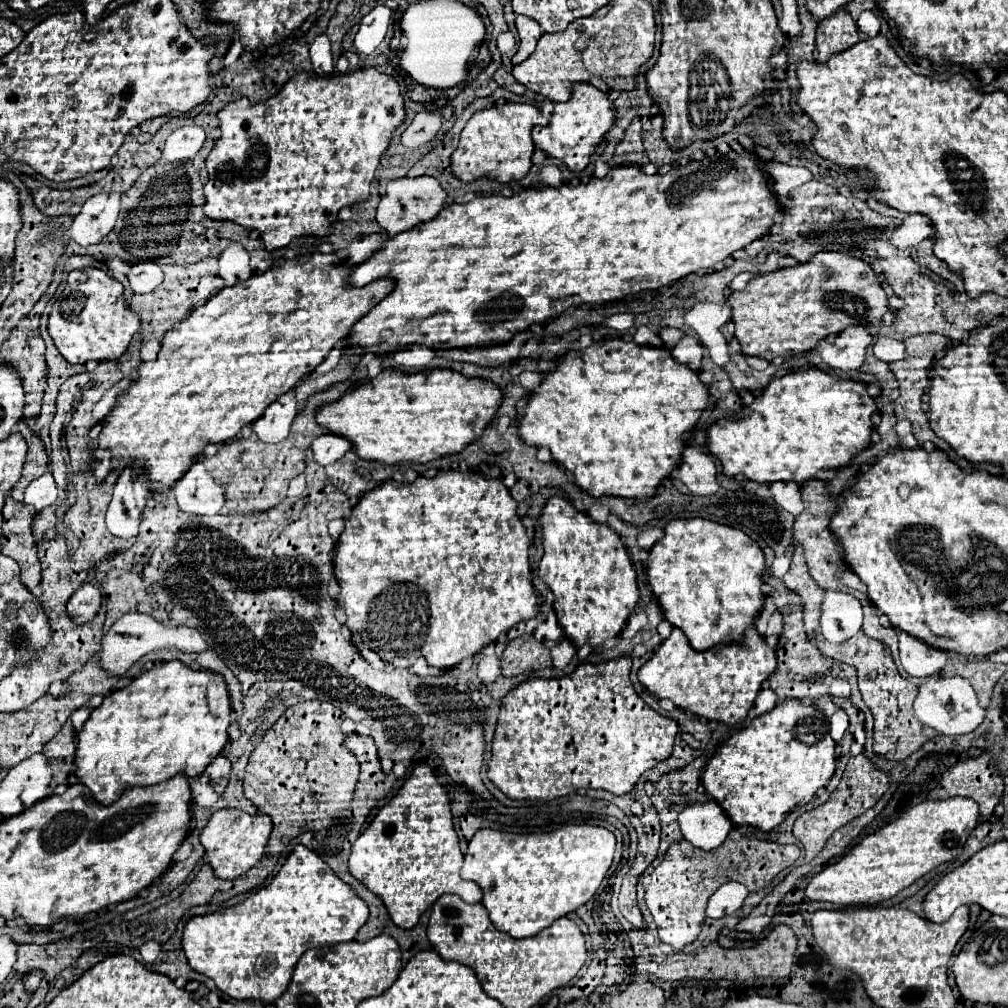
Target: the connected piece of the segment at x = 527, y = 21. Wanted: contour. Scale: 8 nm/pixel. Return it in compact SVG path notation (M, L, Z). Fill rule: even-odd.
M517 16L515 24L517 24L517 32L519 32L519 50L511 58L511 62L521 64L523 60L527 60L533 54L543 30L537 22L531 22L531 18L527 18L527 16Z

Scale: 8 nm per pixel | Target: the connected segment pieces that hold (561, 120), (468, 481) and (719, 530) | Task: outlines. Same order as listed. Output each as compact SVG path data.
M575 84L573 94L567 102L557 102L549 126L533 128L533 142L547 156L561 160L569 172L581 172L591 162L591 154L603 142L609 128L615 124L613 102L607 94L599 92L591 84Z
M439 472L435 478L423 478L419 476L413 484L401 484L395 480L387 480L379 484L377 488L365 492L359 500L359 504L353 508L351 516L345 518L345 528L337 540L337 554L335 554L335 578L339 584L339 596L337 606L345 610L347 614L347 628L361 636L361 642L377 652L381 660L397 666L397 668L409 668L415 664L419 656L427 660L429 666L447 670L457 666L461 660L477 654L483 646L495 642L499 634L507 632L521 620L535 618L539 612L539 598L531 584L531 570L529 570L529 548L531 538L527 536L525 526L521 524L521 518L517 516L517 502L511 498L509 490L501 482L501 478L485 478L481 472Z
M703 518L669 520L665 526L665 536L655 542L647 558L647 582L653 590L655 602L659 602L665 620L683 630L695 650L709 650L721 642L741 640L743 632L753 626L765 600L761 592L763 572L765 556L757 542L737 528Z

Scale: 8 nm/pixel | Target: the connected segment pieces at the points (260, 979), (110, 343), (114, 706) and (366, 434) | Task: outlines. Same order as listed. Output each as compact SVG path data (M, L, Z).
M299 844L291 850L289 858L269 886L261 888L237 906L213 914L193 916L183 930L183 952L189 966L199 974L209 976L227 996L235 1000L259 1000L265 1004L273 1004L287 990L293 968L307 950L353 940L367 918L367 904L357 898L357 894L345 882L341 882L313 850Z
M79 268L67 278L67 286L49 312L49 336L69 364L89 360L117 360L139 330L139 316L125 304L123 284L99 268Z
M163 662L163 664L157 664L153 666L151 670L143 672L141 676L133 678L133 682L121 690L115 690L111 694L107 694L103 698L103 704L99 708L95 708L89 716L89 720L83 724L81 732L77 734L77 752L75 752L75 776L79 778L79 782L83 786L87 786L93 794L93 798L99 802L99 804L113 804L127 788L133 788L133 786L153 786L153 784L161 784L177 774L185 774L187 778L195 778L195 776L201 776L205 772L205 768L213 762L215 756L219 756L225 748L225 744L229 742L229 734L227 734L227 726L231 724L231 704L229 704L229 694L227 694L227 688L225 688L225 680L219 676L219 674L213 674L209 670L193 670L189 666L185 666L183 662Z
M435 368L419 374L403 374L399 370L383 370L369 382L359 382L347 390L339 402L325 406L317 412L317 422L329 428L333 434L353 442L357 454L365 460L377 460L385 464L417 462L427 464L431 460L453 456L465 450L471 442L483 436L483 430L493 422L505 394L497 384L483 378L467 378L449 368Z

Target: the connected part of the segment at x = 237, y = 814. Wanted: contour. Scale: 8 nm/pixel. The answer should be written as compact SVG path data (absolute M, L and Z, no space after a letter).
M217 810L211 814L209 822L201 830L201 844L205 846L215 876L223 880L233 880L237 876L243 876L249 868L253 868L261 860L269 834L271 834L271 818L267 814L251 816L243 810Z

